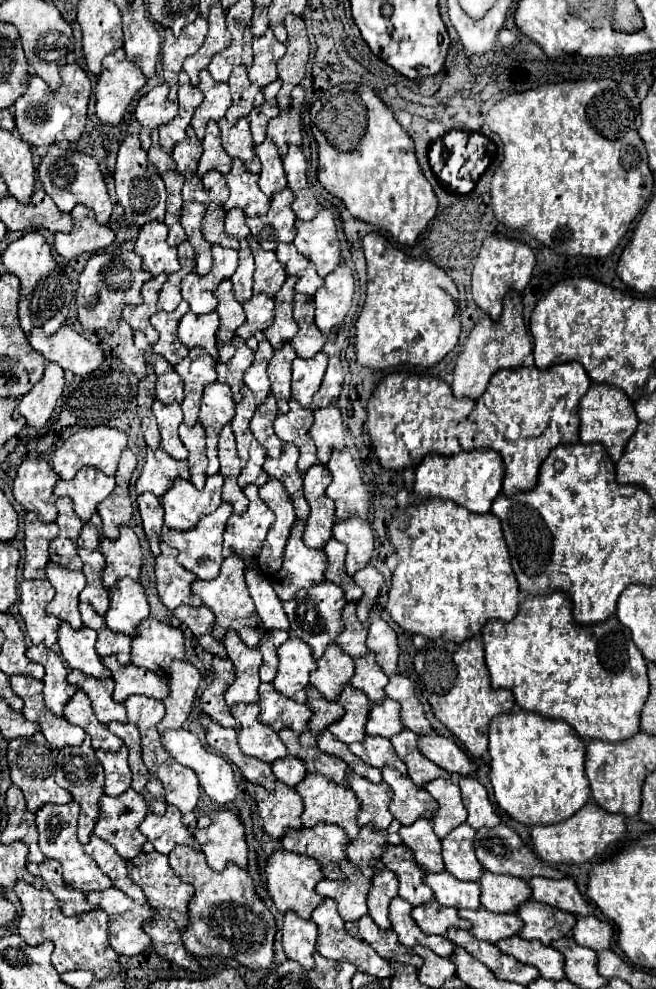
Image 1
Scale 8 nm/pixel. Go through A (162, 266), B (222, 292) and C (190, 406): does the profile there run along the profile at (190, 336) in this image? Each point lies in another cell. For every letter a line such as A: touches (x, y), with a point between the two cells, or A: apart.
A: apart
B: touches (215, 334)
C: touches (205, 350)

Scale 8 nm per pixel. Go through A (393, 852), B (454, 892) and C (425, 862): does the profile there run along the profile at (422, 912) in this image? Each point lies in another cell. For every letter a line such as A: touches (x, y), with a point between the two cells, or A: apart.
A: touches (422, 903)
B: touches (444, 904)
C: apart

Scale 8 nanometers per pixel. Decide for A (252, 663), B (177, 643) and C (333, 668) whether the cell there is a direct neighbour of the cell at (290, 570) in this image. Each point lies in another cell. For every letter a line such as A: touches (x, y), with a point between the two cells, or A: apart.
A: apart
B: apart
C: apart

